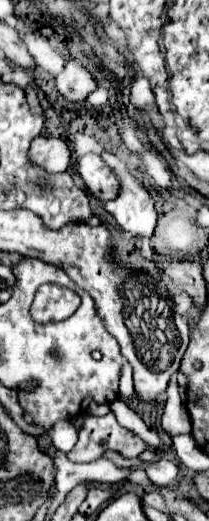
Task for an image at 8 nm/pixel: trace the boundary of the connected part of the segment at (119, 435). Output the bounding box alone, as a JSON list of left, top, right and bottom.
[68,412,146,462]

